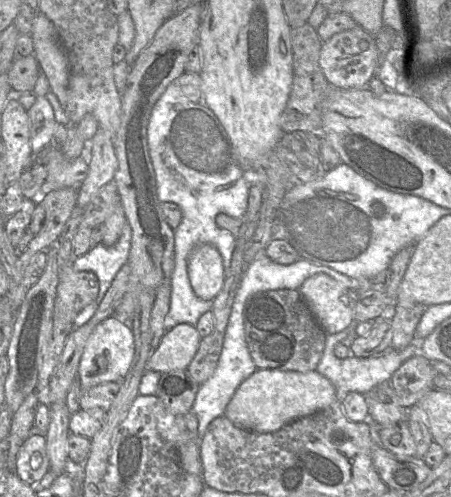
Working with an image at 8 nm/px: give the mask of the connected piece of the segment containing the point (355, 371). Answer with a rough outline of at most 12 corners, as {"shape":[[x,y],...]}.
{"shape":[[348,327],[327,334],[316,368],[338,397],[367,393],[415,355],[410,344],[369,358],[339,359]]}

